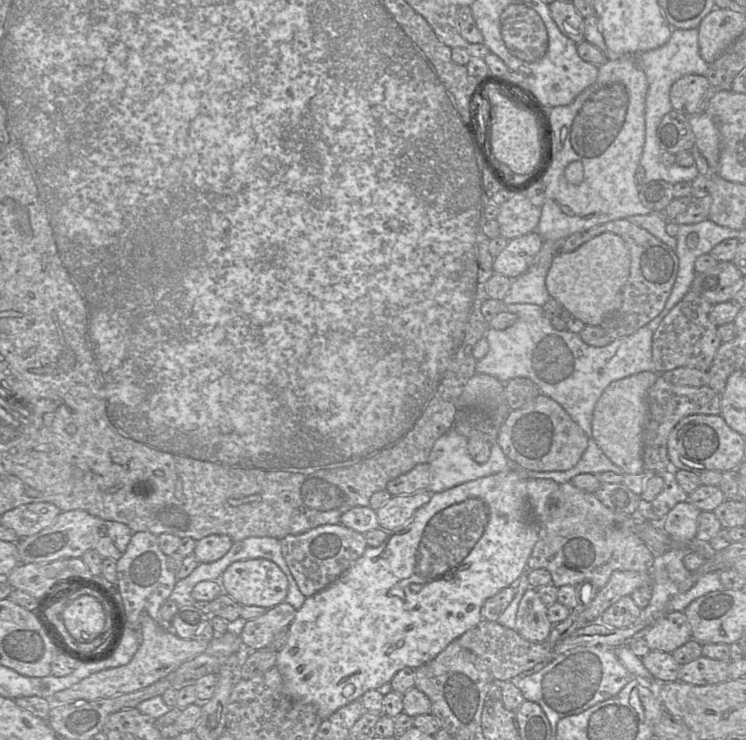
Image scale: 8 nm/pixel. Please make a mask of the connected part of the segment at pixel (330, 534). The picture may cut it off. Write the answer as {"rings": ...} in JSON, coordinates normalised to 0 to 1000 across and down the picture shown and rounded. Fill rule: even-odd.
{"rings":[[[436,708],[375,730],[379,753],[401,797],[412,808],[452,784],[492,741],[488,722],[458,708]]]}

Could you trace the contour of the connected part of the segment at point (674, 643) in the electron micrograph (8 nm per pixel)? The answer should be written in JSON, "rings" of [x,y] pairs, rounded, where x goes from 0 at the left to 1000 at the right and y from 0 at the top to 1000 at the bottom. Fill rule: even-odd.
{"rings":[[[916,826],[898,827],[865,858],[873,880],[901,882],[928,864],[928,853]]]}

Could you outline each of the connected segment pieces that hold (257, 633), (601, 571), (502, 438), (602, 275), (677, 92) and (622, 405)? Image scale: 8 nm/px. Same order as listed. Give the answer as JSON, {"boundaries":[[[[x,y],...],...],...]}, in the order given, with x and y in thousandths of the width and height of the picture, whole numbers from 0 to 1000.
{"boundaries":[[[[378,814],[342,836],[322,841],[320,858],[334,880],[354,877],[377,851],[387,847],[397,827],[390,816]]],[[[760,651],[749,655],[745,682],[739,682],[739,699],[729,709],[723,711],[723,730],[714,741],[706,768],[733,769],[739,774],[741,791],[748,795],[788,785],[806,796],[815,788],[823,772],[871,772],[877,759],[878,751],[866,735],[853,722],[831,718],[826,709],[824,693],[803,677],[796,666]]],[[[728,532],[701,551],[684,554],[669,580],[666,596],[685,628],[724,638],[768,632],[788,603],[788,592],[780,578],[751,546]]],[[[811,314],[791,323],[772,338],[749,342],[732,373],[737,400],[784,439],[803,441],[810,430],[831,416],[835,389],[845,370],[845,342],[827,316]]],[[[921,101],[901,115],[898,138],[902,149],[930,157],[946,150],[958,123],[945,103]]],[[[863,501],[819,516],[802,539],[794,568],[794,588],[810,614],[839,641],[863,635],[862,589],[870,566],[869,528],[885,505]]]]}

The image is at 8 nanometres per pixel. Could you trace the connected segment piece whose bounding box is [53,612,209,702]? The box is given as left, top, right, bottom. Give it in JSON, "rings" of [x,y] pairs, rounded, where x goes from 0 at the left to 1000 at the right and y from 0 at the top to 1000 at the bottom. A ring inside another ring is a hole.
{"rings":[[[190,827],[188,843],[188,874],[173,896],[123,909],[94,930],[75,935],[71,943],[80,949],[126,947],[181,935],[221,916],[247,895],[273,882],[280,873],[277,866],[239,861],[231,851],[209,841],[196,827]]]}

